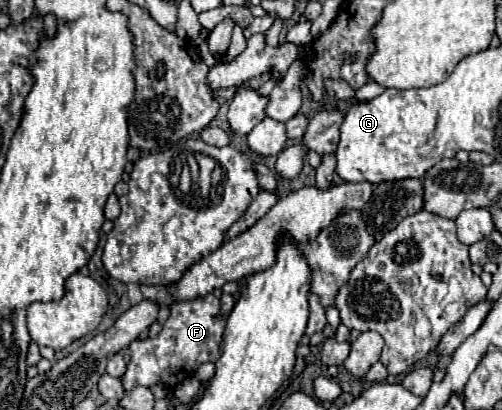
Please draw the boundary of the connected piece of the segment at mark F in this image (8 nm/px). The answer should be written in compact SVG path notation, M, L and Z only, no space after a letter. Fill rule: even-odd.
M213 293L189 301L177 301L171 307L171 315L157 337L147 337L129 345L131 361L127 365L127 373L123 375L123 389L131 391L137 385L151 387L155 381L171 387L179 385L181 381L191 377L201 363L219 359L223 329L225 317L221 315L219 299Z

